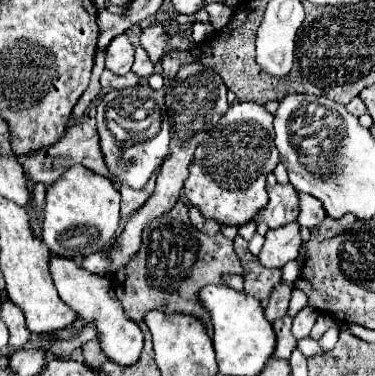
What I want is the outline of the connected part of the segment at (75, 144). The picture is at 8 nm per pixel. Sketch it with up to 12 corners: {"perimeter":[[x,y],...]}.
{"perimeter":[[89,120],[69,126],[57,144],[19,158],[25,176],[53,184],[75,164],[113,174]]}

